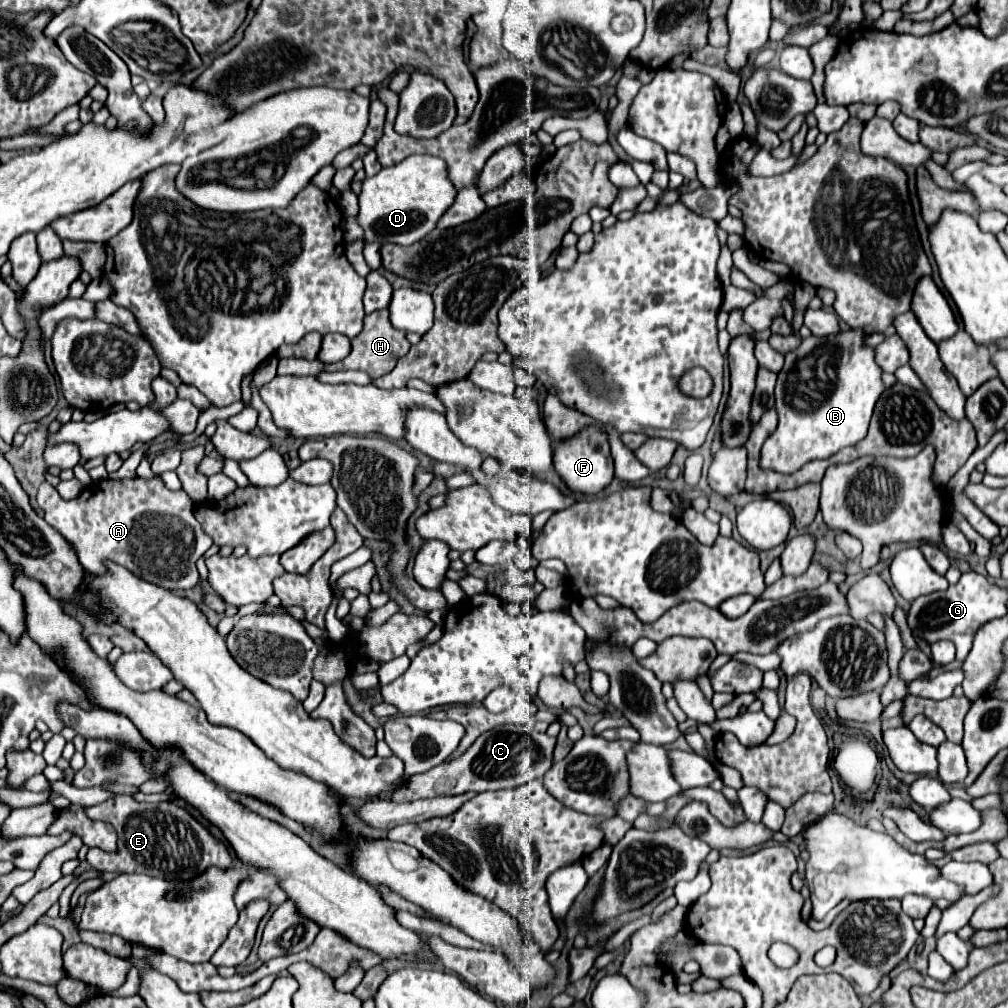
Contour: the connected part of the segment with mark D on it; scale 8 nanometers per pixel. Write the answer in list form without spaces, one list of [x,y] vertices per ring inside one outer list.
[[[410,155],[398,165],[366,177],[358,195],[358,225],[364,229],[366,243],[408,245],[434,229],[438,217],[452,205],[456,189],[446,177],[446,163],[432,155]]]

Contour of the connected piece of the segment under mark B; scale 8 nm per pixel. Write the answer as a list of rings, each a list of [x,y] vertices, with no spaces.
[[[848,329],[838,331],[828,337],[806,337],[802,343],[786,353],[786,363],[778,373],[776,383],[776,411],[778,411],[778,427],[766,439],[762,447],[760,465],[764,469],[772,469],[778,473],[798,471],[804,463],[812,459],[828,459],[844,447],[856,445],[868,433],[872,409],[878,397],[884,393],[882,369],[874,361],[874,347],[866,345],[864,329]]]

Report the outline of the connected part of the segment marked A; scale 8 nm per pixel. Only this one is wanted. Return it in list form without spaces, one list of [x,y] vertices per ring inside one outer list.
[[[154,475],[152,479],[104,479],[96,481],[94,485],[86,487],[76,499],[62,499],[60,493],[50,485],[42,483],[38,489],[38,505],[44,509],[44,519],[60,531],[76,549],[78,561],[82,567],[92,575],[104,575],[106,573],[106,561],[114,561],[134,573],[136,577],[154,583],[158,587],[170,589],[170,591],[186,591],[198,583],[198,569],[196,561],[204,555],[204,551],[212,545],[212,539],[202,533],[200,523],[192,515],[194,501],[188,499],[184,491],[170,491],[160,475]]]

